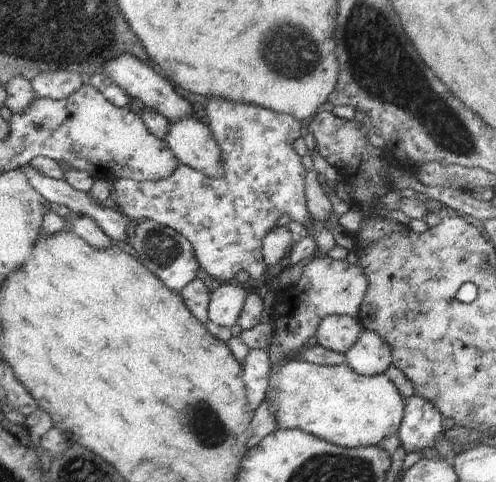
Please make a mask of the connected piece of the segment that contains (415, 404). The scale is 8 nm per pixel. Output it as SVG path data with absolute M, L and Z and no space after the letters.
M411 395L404 398L403 416L396 432L397 438L400 440L401 448L407 452L419 452L423 448L434 448L435 443L440 439L443 432L441 428L441 420L443 417L440 412L428 400Z

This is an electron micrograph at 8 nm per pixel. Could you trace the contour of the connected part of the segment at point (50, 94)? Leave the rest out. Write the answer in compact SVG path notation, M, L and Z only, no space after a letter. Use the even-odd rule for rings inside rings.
M67 68L40 74L31 82L37 97L54 101L73 96L84 85L80 74L67 70Z

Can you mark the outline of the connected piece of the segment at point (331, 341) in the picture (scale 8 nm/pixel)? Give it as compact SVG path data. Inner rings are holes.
M329 315L323 317L317 325L315 340L323 348L344 354L357 340L362 326L347 315Z

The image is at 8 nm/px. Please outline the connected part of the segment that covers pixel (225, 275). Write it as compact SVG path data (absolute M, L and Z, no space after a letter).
M217 97L208 98L204 121L209 125L218 148L223 150L223 176L211 178L181 163L170 177L160 181L116 179L112 183L117 206L132 223L153 219L186 236L194 245L199 264L211 278L226 283L239 270L243 270L249 275L249 282L257 288L266 283L268 275L268 268L262 257L262 238L276 226L281 214L287 214L290 221L301 224L310 216L304 195L306 171L299 161L300 156L291 147L292 142L301 136L301 122L288 114L277 114L259 105L235 103Z

